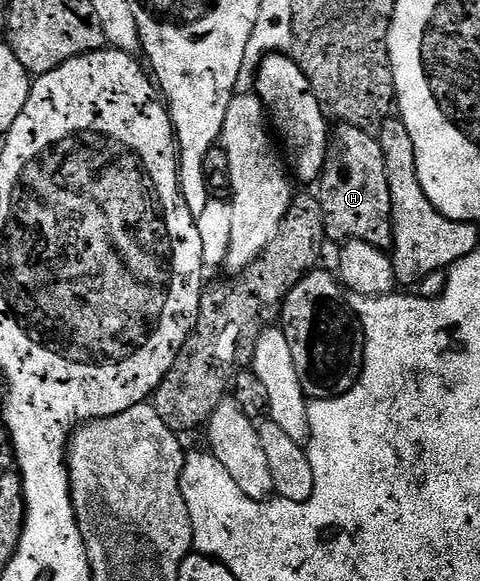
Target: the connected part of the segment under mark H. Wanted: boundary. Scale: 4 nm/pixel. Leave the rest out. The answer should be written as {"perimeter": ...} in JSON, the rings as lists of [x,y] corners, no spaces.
{"perimeter":[[[337,124],[329,138],[329,149],[319,181],[325,235],[331,241],[358,240],[382,250],[393,246],[393,211],[387,166],[383,162],[381,141],[372,131]]]}

